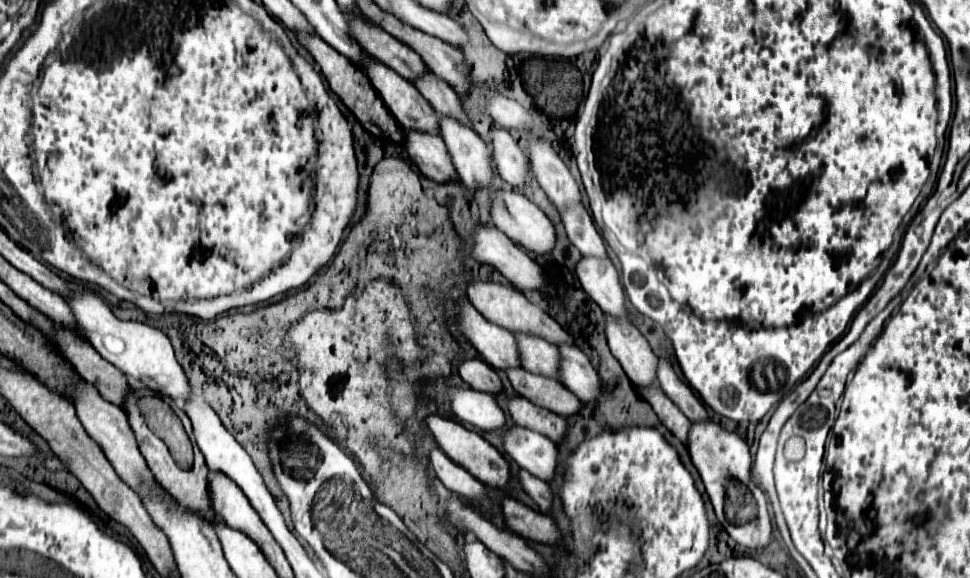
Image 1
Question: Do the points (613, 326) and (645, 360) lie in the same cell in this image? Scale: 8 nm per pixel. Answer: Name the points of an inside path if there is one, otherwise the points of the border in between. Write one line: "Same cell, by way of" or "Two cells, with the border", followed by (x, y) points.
Same cell, by way of (624, 341), (633, 350)

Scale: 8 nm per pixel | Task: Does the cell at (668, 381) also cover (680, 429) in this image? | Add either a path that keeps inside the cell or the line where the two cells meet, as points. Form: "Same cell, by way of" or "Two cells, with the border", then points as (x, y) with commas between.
Two cells, with the border (658, 387), (661, 387), (667, 398), (670, 398), (673, 404), (692, 423)

